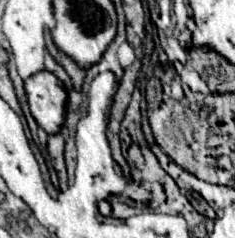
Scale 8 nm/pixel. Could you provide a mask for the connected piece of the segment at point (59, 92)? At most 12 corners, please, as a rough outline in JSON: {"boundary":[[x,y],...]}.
{"boundary":[[41,70],[25,80],[37,124],[59,132],[67,92],[53,72]]}

